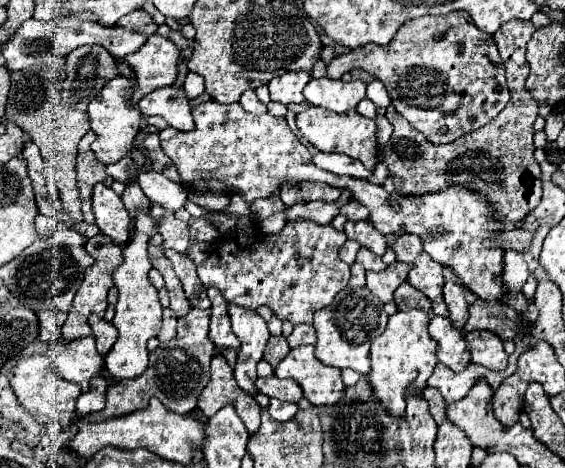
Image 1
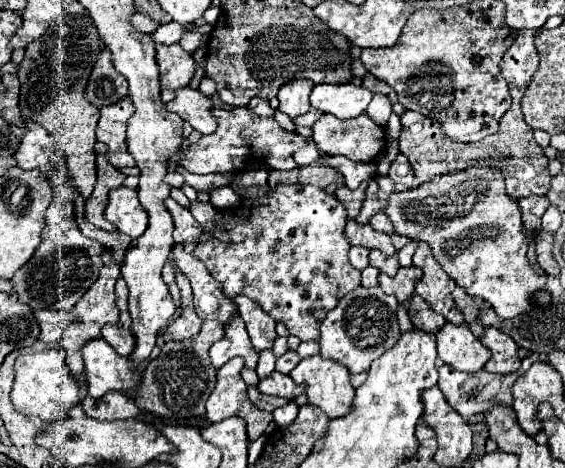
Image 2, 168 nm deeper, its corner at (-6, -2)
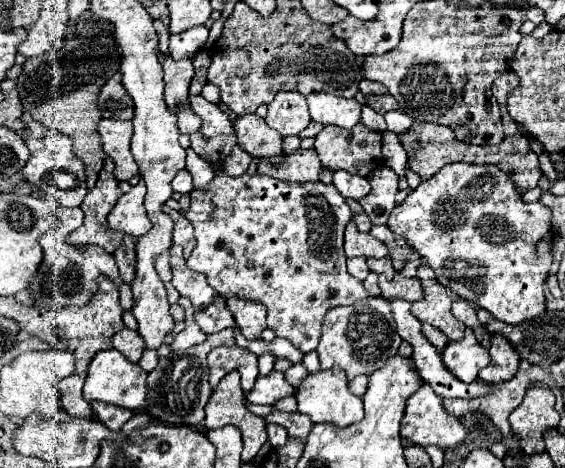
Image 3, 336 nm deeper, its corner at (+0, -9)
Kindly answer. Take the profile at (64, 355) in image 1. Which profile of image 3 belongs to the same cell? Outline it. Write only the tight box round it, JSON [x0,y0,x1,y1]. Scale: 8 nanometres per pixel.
[83,350,147,410]

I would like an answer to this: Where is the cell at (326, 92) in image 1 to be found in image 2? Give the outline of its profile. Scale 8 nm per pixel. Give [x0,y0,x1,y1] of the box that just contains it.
[311,85,373,119]

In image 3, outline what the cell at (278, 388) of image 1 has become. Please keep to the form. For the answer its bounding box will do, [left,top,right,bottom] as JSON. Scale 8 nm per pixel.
[247,370,295,406]

